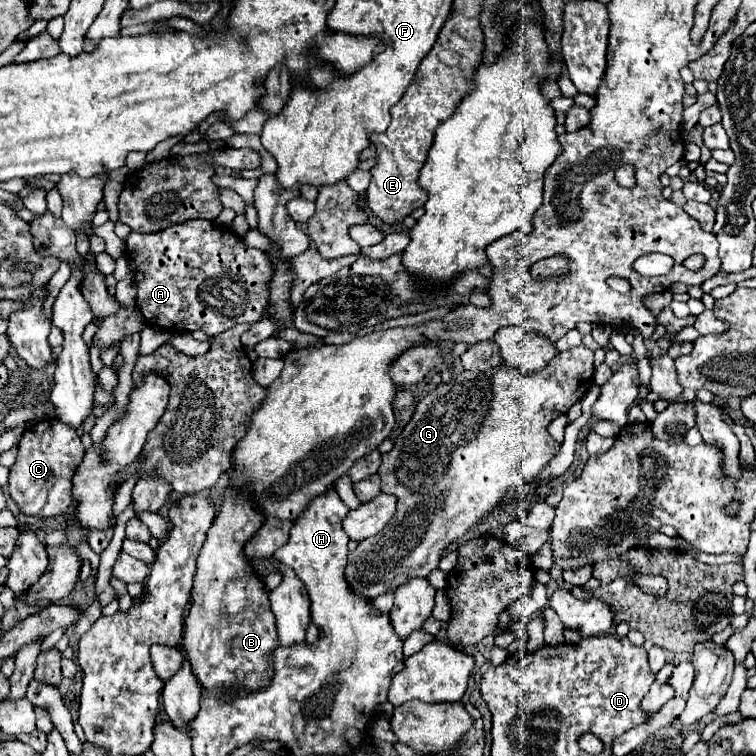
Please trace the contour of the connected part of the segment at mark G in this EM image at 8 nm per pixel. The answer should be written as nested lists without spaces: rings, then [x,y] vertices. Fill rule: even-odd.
[[[581,344],[571,350],[557,352],[545,368],[531,374],[499,364],[489,372],[465,370],[451,382],[429,392],[415,406],[415,412],[397,436],[393,450],[381,456],[383,462],[377,470],[381,492],[397,498],[397,510],[383,532],[361,540],[357,550],[349,552],[347,580],[351,588],[357,594],[375,600],[379,594],[405,584],[407,578],[429,576],[451,542],[465,536],[469,528],[491,514],[511,488],[521,482],[533,482],[547,462],[559,452],[561,444],[553,440],[547,426],[561,414],[567,414],[569,408],[585,396],[593,384],[593,372],[593,352]]]

